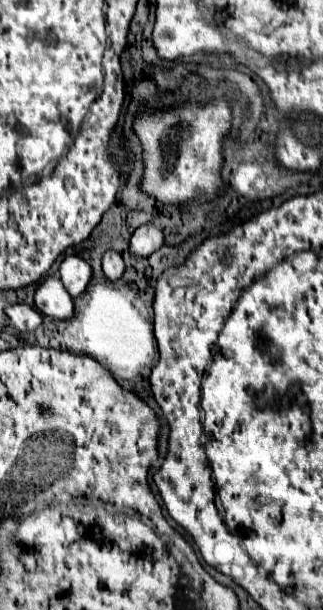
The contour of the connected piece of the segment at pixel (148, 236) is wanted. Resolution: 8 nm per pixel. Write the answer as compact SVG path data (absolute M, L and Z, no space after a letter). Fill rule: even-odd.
M154 223L140 225L130 239L130 253L136 257L148 257L164 245L164 233Z

